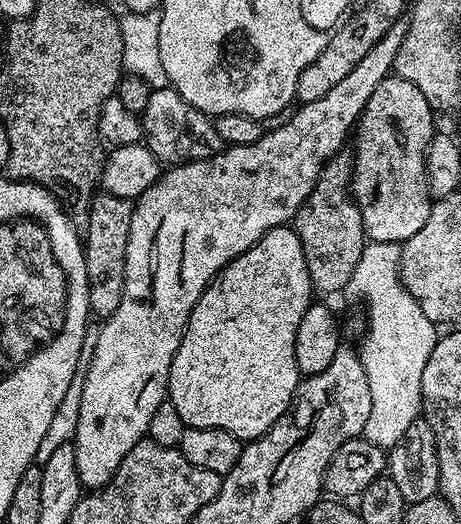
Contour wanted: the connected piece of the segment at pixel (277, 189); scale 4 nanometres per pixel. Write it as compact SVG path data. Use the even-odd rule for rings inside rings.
M405 20L394 21L372 51L368 51L368 55L364 55L364 59L360 59L360 63L356 63L356 67L352 67L352 71L348 71L348 75L344 75L324 99L299 104L285 118L287 121L283 125L276 126L271 133L270 130L263 132L256 143L231 145L208 159L167 168L158 181L133 202L128 251L124 259L124 295L120 307L101 322L102 330L92 341L94 354L90 357L90 366L87 369L85 366L83 381L80 381L80 415L72 444L76 471L87 490L97 491L107 485L112 475L116 475L124 455L147 436L152 414L162 401L167 400L172 359L200 295L204 295L221 269L232 263L232 259L244 255L244 251L268 235L268 231L290 225L299 207L316 187L322 168L337 153L343 152L345 145L342 144L357 126L364 107L368 107L372 91L380 87L385 77L394 73L396 51L400 51L400 45L404 43L407 26Z

